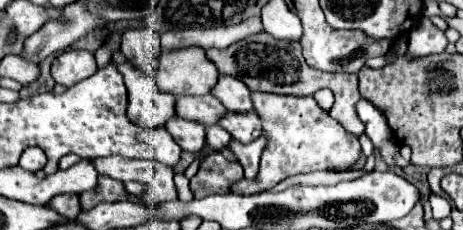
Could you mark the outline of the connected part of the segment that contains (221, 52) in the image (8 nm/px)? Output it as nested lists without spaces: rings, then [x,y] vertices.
[[[260,31],[244,41],[234,43],[226,49],[208,49],[208,59],[216,65],[222,75],[232,75],[248,85],[250,91],[266,91],[266,93],[284,93],[284,95],[314,95],[316,89],[328,88],[334,93],[335,102],[329,111],[346,131],[356,133],[358,137],[364,135],[364,125],[356,115],[356,101],[360,99],[358,93],[358,77],[354,73],[322,73],[312,69],[304,57],[298,41],[280,41],[274,39],[270,33]]]

